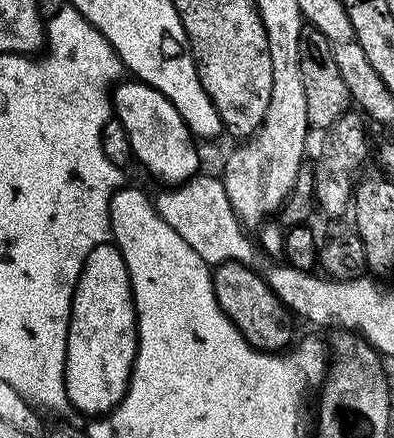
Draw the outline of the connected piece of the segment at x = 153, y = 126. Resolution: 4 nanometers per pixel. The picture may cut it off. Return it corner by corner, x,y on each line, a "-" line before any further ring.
136,79
122,80
111,90
111,113
127,130
136,164
141,164
155,180
162,181
162,186
182,185
202,172
201,157
197,154
198,142
193,132
171,99
155,91
155,87

